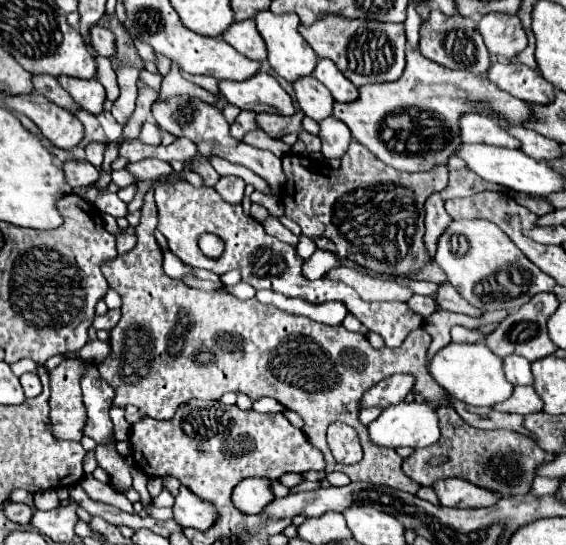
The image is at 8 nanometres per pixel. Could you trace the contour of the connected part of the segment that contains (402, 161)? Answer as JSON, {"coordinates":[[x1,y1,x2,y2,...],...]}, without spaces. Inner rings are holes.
{"coordinates":[[407,49,407,65,403,77,395,83,359,87,359,97,349,103,333,105,333,117,341,119,373,155,397,171,429,171,447,161,461,143,457,137,457,117,473,111,465,101,485,101,489,109,509,125,531,119,529,107,513,95,497,89,491,81,469,71,451,71,421,55,419,49],[387,117,387,129,385,129],[397,121,397,123,395,123]]}

